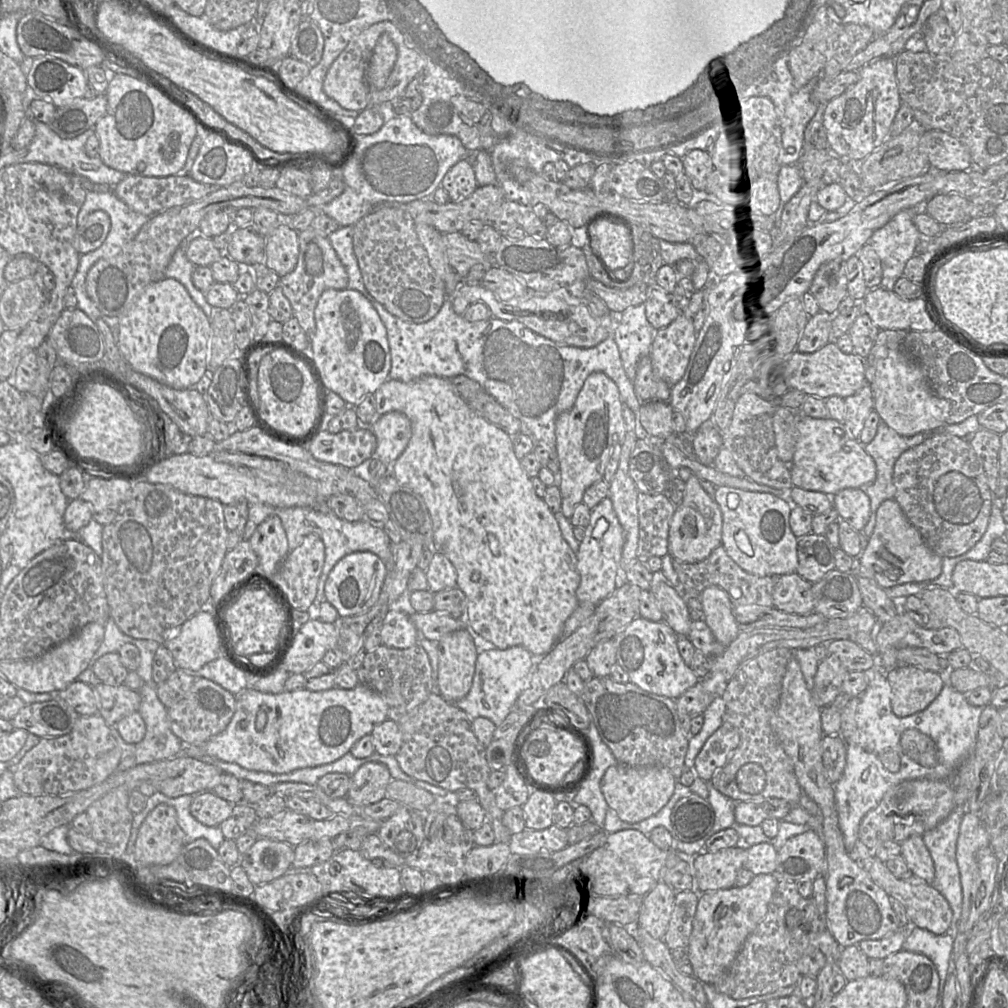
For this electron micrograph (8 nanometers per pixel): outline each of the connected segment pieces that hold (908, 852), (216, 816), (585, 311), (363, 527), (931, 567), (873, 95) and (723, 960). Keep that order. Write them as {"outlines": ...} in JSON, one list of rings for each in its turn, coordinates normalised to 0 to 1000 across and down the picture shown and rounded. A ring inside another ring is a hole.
{"outlines":[[[[906,828],[894,835],[893,839],[894,848],[905,867],[924,878],[928,869],[928,862],[916,830]]],[[[203,785],[192,789],[188,799],[188,807],[205,820],[217,820],[229,810],[231,800],[210,785]]],[[[459,281],[451,290],[444,293],[449,308],[460,313],[463,306],[477,299],[483,302],[490,314],[499,317],[514,317],[531,330],[544,335],[553,341],[583,345],[608,333],[615,310],[606,310],[598,314],[589,314],[580,297],[567,294],[562,287],[556,286],[544,291],[525,291],[523,295],[513,299],[496,299],[489,289],[476,281]]],[[[260,499],[247,500],[246,516],[241,535],[247,536],[255,522],[268,512],[276,512],[279,515],[285,531],[287,549],[295,544],[306,530],[316,531],[321,539],[322,557],[312,595],[312,602],[315,602],[318,597],[323,596],[321,589],[323,575],[330,563],[341,552],[351,548],[366,547],[383,558],[389,549],[389,538],[379,523],[370,521],[363,515],[347,518],[333,512],[330,508],[318,508],[308,503],[282,504]]],[[[888,494],[877,496],[872,501],[862,539],[848,555],[845,567],[849,572],[855,570],[863,573],[877,584],[900,577],[926,575],[934,569],[936,563],[936,553],[923,545]]],[[[874,57],[851,69],[852,79],[818,104],[816,124],[823,151],[842,161],[853,162],[870,149],[883,134],[893,107],[888,57]]],[[[769,867],[748,868],[738,880],[726,880],[693,887],[693,895],[688,913],[683,952],[688,968],[696,975],[708,976],[727,955],[741,930],[750,922],[762,904],[763,896],[773,872]]]]}

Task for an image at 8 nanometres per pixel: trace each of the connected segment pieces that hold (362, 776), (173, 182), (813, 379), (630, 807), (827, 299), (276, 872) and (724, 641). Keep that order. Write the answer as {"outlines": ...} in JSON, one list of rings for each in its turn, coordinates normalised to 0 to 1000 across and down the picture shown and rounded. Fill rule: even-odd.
{"outlines":[[[[365,756],[347,770],[344,794],[354,800],[371,798],[383,789],[383,783],[389,774],[385,761],[376,756]]],[[[179,172],[165,176],[126,173],[120,181],[110,188],[132,209],[150,215],[169,206],[199,198],[209,191],[211,187],[206,183],[192,179],[186,172]]],[[[822,338],[807,350],[789,347],[778,359],[775,370],[786,385],[800,392],[820,396],[823,393],[839,395],[850,390],[860,381],[860,363],[857,356],[848,350],[836,350],[828,338]]],[[[614,757],[605,760],[596,773],[596,785],[605,803],[622,816],[632,816],[654,806],[670,784],[666,765],[659,760],[625,761]]],[[[826,258],[814,263],[802,290],[809,296],[813,308],[828,313],[832,301],[841,293],[839,259]]],[[[256,831],[249,841],[239,848],[238,858],[247,873],[258,879],[290,863],[292,840],[276,833]]],[[[703,581],[694,588],[693,594],[697,616],[709,634],[719,643],[722,642],[734,628],[722,589],[712,581]]]]}

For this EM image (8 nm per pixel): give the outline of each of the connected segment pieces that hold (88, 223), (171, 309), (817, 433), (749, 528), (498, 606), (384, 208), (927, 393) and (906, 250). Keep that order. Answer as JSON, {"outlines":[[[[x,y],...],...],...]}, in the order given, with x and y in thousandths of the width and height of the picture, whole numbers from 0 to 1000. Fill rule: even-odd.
{"outlines":[[[[104,209],[89,211],[75,227],[74,245],[77,250],[81,253],[98,246],[103,241],[109,225],[110,217]]],[[[162,276],[147,283],[118,313],[117,324],[117,346],[135,369],[173,386],[192,385],[203,370],[209,345],[209,322],[175,277]]],[[[792,409],[791,427],[792,437],[784,460],[788,483],[826,492],[835,485],[854,484],[869,475],[870,466],[866,454],[836,419],[824,414],[806,415]]],[[[723,482],[710,483],[708,496],[714,502],[717,514],[715,540],[734,563],[749,571],[790,568],[791,534],[783,520],[785,500],[764,489]]],[[[420,373],[407,379],[383,377],[371,390],[374,413],[388,408],[402,411],[408,420],[409,432],[399,450],[391,458],[391,473],[394,477],[418,491],[427,508],[433,548],[440,550],[453,566],[453,582],[463,592],[461,616],[470,630],[482,638],[495,644],[509,641],[522,643],[532,654],[544,649],[558,633],[562,615],[574,600],[571,591],[575,579],[575,569],[572,565],[572,552],[559,534],[554,517],[546,507],[541,497],[531,489],[528,474],[520,467],[517,456],[510,447],[509,435],[498,425],[474,412],[461,396],[452,388],[446,376],[435,373]]],[[[380,202],[358,216],[350,224],[350,247],[365,290],[389,313],[401,318],[421,320],[436,310],[443,297],[442,284],[428,265],[412,229],[411,219],[398,203],[401,202]]],[[[886,347],[866,363],[863,380],[867,407],[874,417],[895,433],[914,429],[927,429],[937,421],[935,399],[924,387],[914,364],[898,351]]],[[[898,207],[890,211],[880,222],[869,228],[862,238],[875,262],[874,285],[886,288],[888,281],[896,274],[899,261],[909,253],[909,244],[915,233],[907,222],[908,207]]]]}

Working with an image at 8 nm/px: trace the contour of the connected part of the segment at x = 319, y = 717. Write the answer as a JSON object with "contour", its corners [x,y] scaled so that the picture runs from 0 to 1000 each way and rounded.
{"contour":[[[357,678],[350,684],[331,682],[309,686],[301,683],[275,688],[246,681],[233,691],[233,706],[223,724],[197,740],[182,740],[182,747],[178,749],[209,750],[248,765],[287,767],[335,754],[351,737],[385,713],[383,696]]]}

